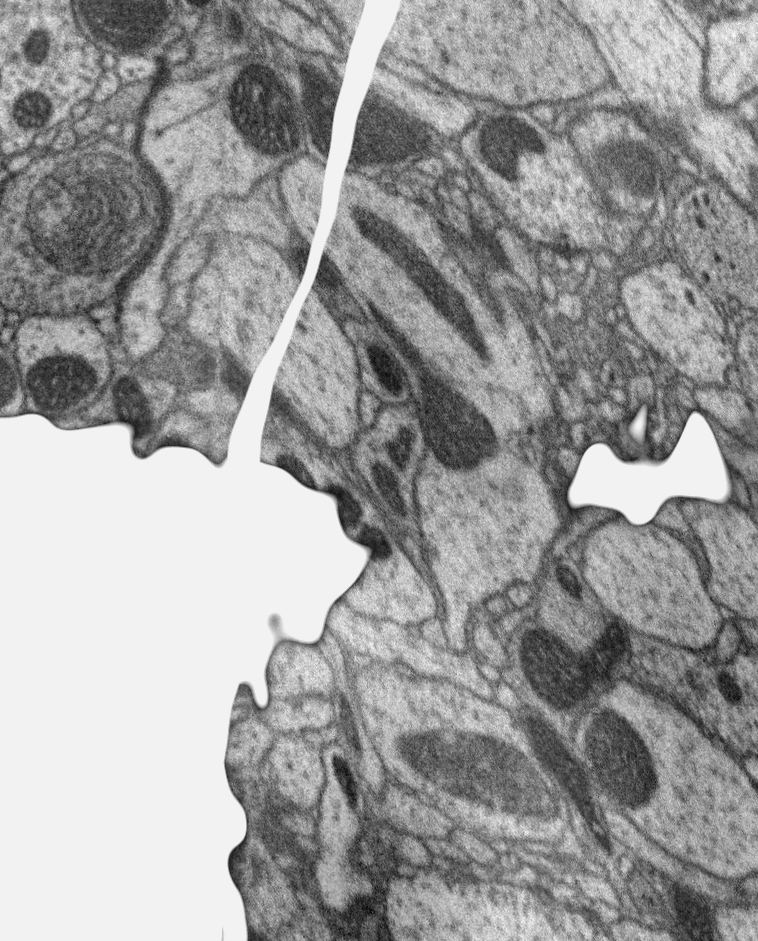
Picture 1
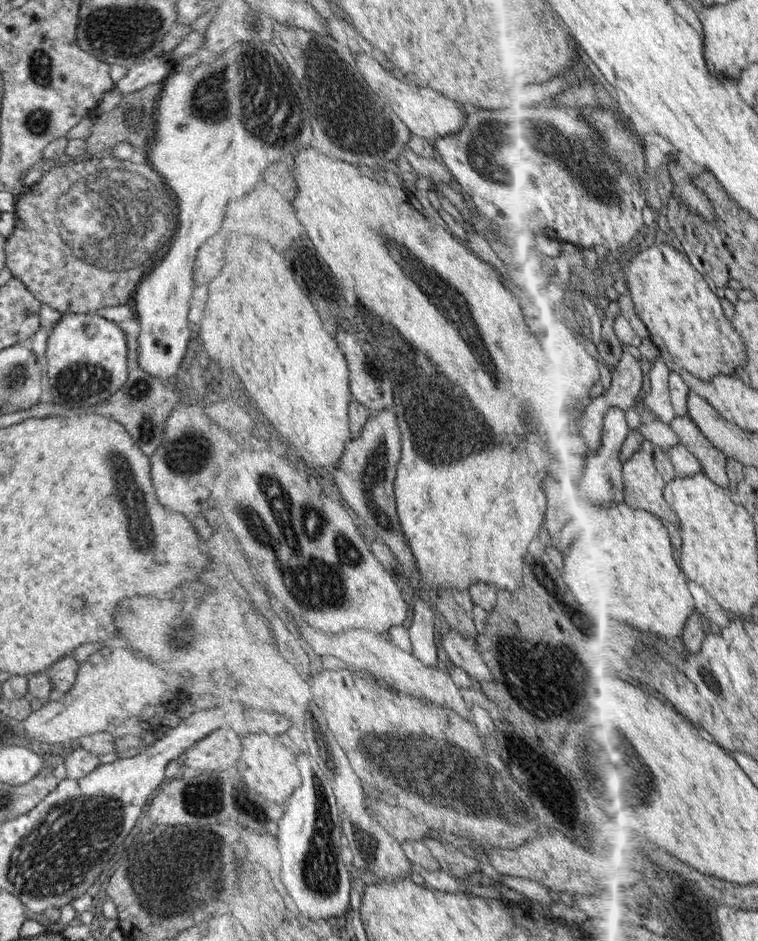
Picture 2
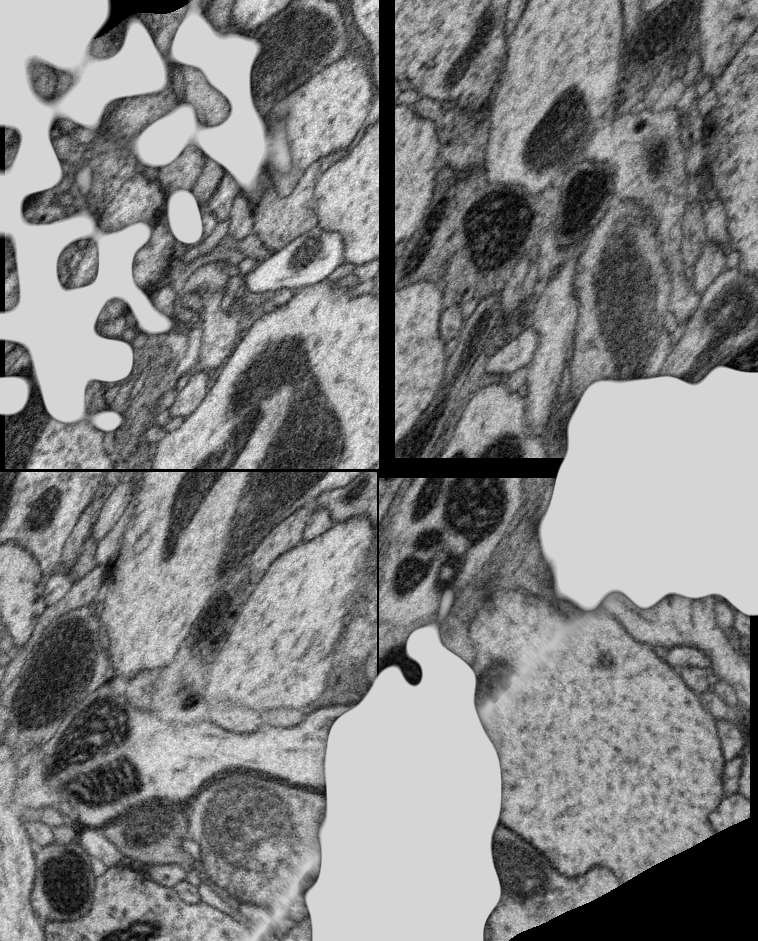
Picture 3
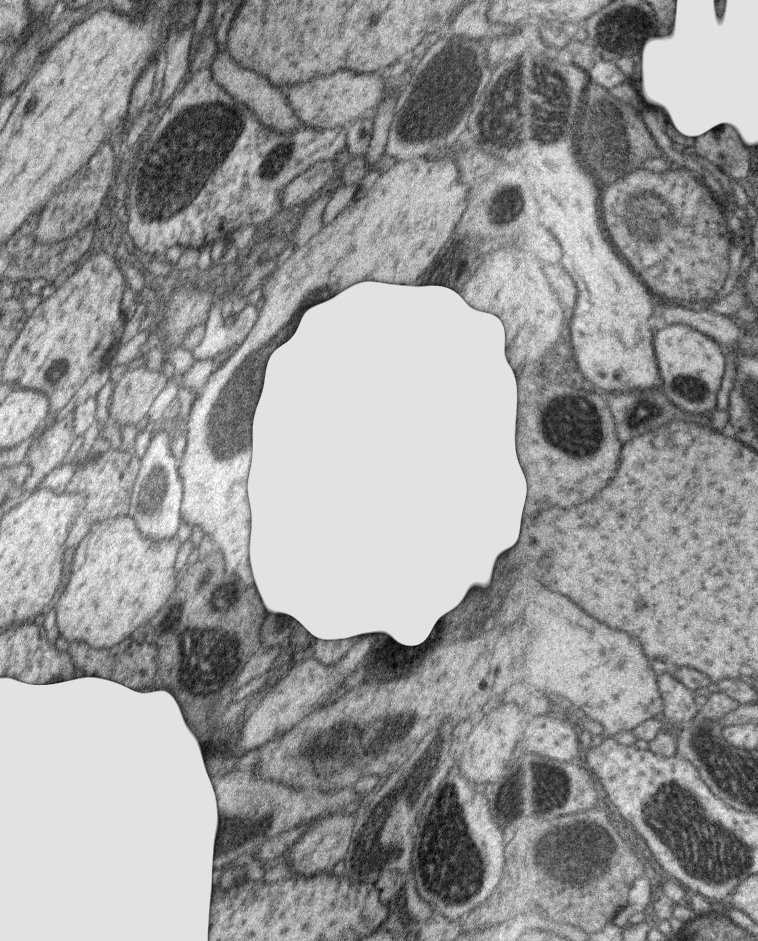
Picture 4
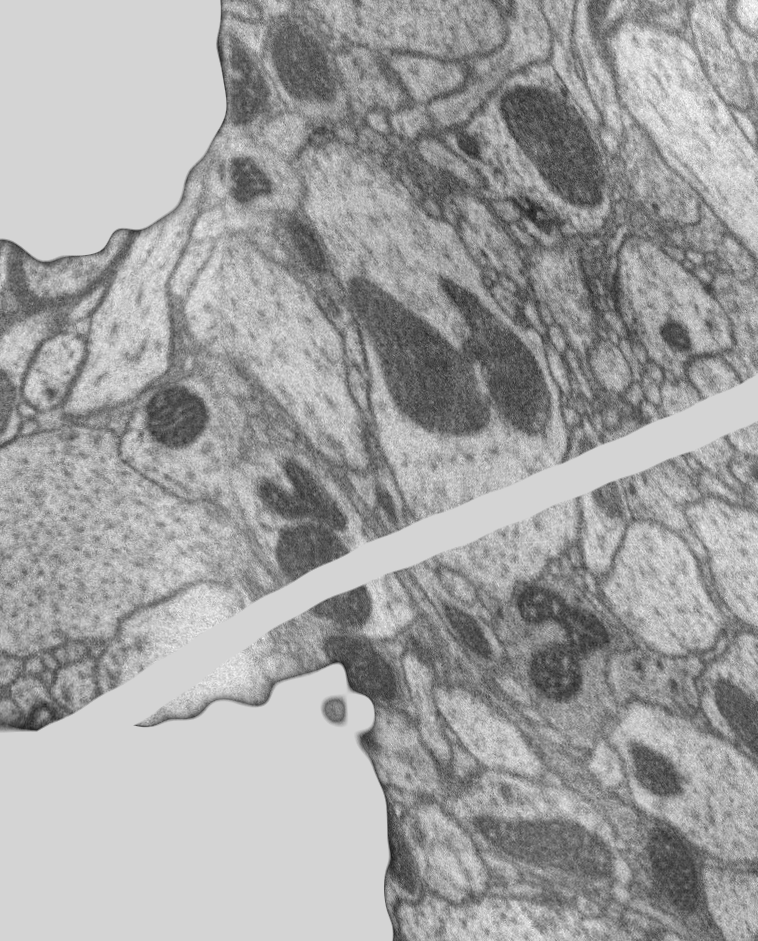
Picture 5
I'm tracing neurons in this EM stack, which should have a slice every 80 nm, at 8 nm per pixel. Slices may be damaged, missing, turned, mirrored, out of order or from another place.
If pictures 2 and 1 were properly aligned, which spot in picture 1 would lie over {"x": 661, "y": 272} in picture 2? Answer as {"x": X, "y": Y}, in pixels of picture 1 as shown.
{"x": 660, "y": 284}

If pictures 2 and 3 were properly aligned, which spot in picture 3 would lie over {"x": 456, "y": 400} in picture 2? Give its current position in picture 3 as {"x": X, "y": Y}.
{"x": 286, "y": 439}

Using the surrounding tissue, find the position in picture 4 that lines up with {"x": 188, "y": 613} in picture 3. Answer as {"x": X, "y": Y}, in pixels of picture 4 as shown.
{"x": 428, "y": 249}

